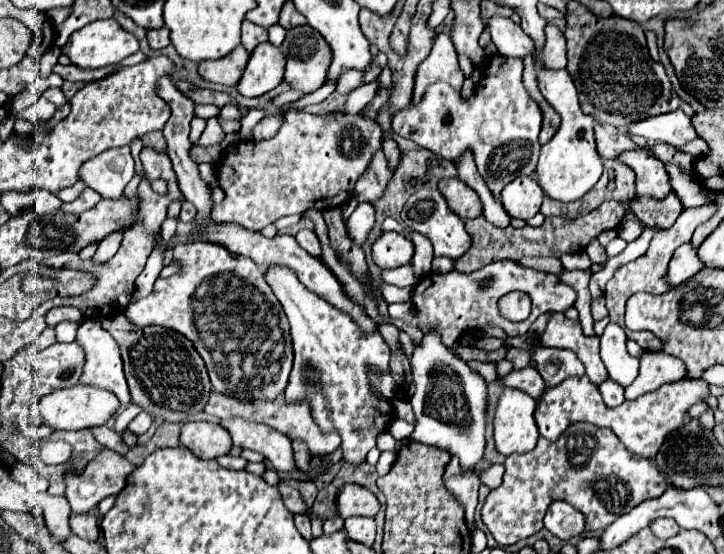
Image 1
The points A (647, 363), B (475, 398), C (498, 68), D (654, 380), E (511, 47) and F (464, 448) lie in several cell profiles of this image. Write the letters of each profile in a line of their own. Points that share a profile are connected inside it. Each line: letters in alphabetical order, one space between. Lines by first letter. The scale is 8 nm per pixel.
A D
B F
C
E

